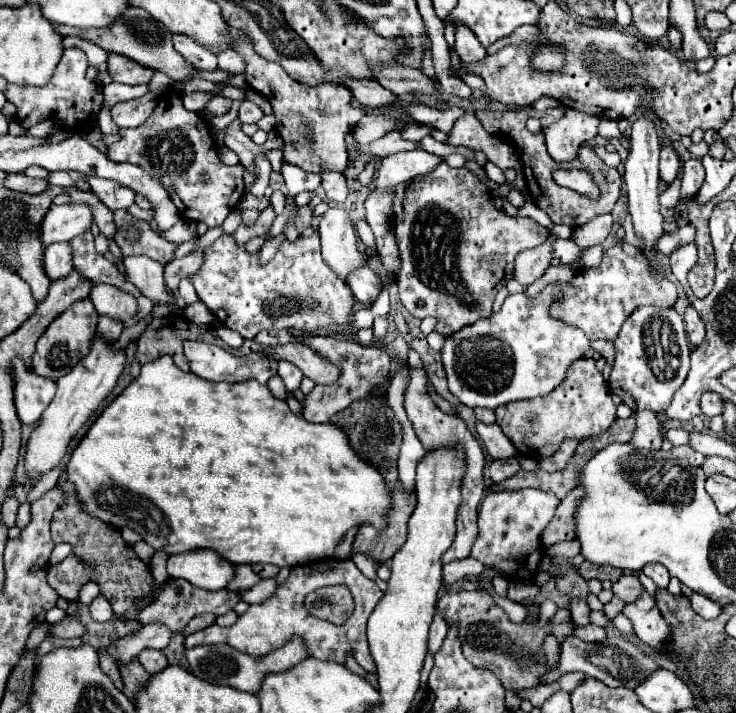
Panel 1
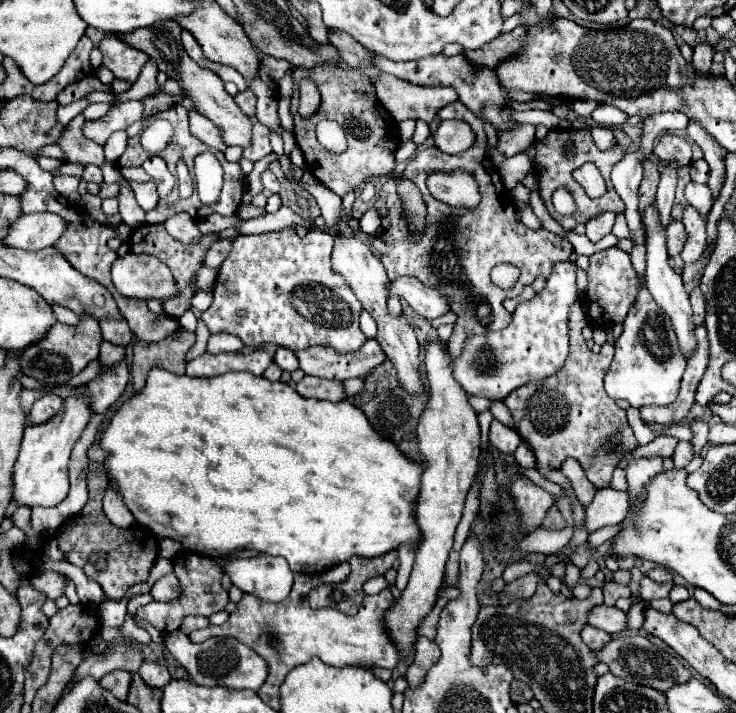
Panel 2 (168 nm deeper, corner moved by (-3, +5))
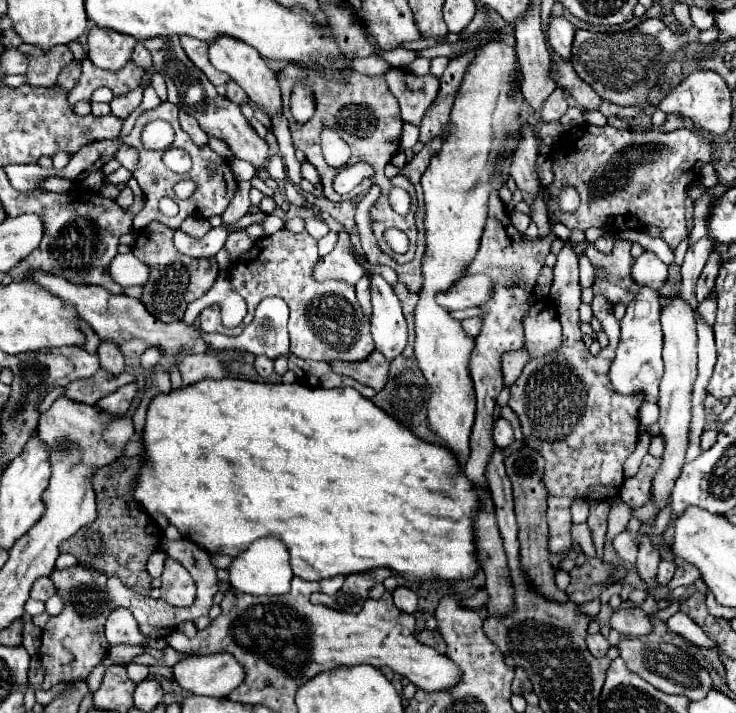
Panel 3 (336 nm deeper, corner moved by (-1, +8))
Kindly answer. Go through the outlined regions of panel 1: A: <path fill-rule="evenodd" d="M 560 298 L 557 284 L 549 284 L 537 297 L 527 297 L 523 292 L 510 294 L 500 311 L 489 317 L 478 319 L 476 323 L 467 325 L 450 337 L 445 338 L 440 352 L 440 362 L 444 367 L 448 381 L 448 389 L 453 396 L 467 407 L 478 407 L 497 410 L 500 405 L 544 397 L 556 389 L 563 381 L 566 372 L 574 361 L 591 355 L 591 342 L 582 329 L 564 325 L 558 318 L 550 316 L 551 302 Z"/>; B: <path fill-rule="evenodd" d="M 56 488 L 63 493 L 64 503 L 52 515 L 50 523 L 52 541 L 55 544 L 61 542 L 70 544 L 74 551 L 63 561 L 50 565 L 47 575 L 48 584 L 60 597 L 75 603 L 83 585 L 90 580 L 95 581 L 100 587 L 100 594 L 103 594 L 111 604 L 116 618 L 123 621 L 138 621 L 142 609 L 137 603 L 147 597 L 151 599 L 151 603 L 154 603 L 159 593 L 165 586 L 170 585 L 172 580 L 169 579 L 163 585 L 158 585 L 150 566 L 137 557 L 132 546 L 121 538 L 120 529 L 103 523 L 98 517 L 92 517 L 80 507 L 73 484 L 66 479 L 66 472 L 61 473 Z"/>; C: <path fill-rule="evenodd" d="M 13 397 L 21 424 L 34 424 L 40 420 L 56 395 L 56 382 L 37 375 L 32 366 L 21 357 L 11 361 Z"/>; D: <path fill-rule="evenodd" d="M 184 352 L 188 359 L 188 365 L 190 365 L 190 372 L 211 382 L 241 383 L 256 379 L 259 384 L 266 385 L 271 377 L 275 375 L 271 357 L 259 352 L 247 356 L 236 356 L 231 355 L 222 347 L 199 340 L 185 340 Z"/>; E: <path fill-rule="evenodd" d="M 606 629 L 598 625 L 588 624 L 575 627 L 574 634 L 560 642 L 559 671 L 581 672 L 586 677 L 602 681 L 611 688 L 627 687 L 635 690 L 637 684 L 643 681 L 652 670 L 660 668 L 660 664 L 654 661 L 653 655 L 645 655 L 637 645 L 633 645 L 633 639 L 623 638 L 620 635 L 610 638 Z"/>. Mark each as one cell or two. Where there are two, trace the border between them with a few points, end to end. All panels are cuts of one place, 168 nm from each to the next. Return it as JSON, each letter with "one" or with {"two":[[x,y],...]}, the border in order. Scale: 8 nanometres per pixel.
{"A":"one","B":{"two":[[73,552],[91,566],[93,569],[90,574],[91,579]]},"C":"one","D":"one","E":{"two":[[573,634],[580,639],[592,642],[601,641],[608,637]]}}

